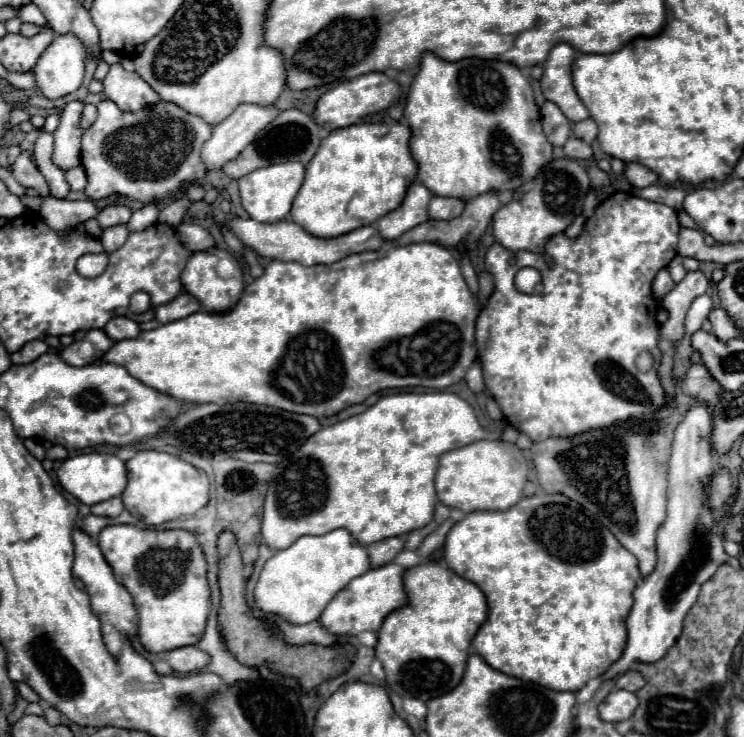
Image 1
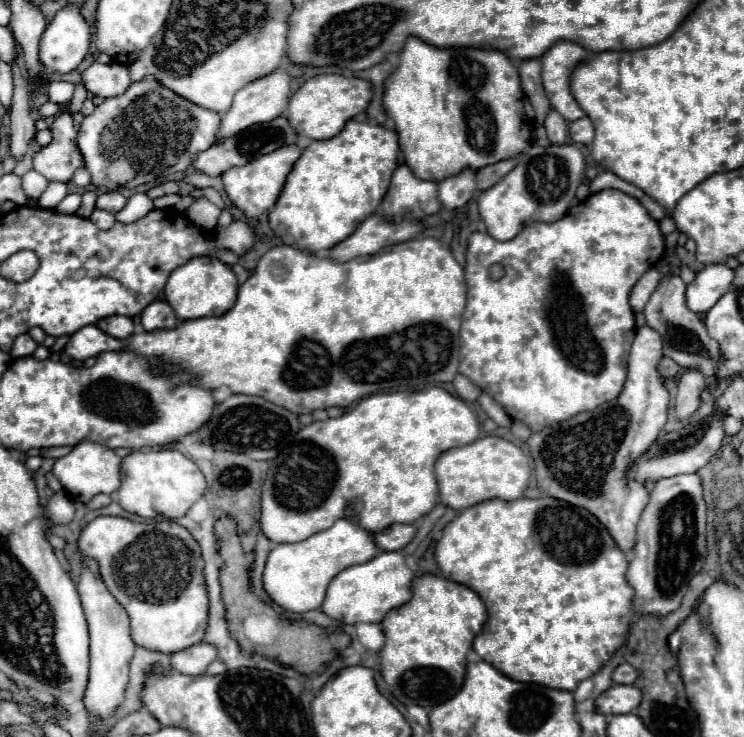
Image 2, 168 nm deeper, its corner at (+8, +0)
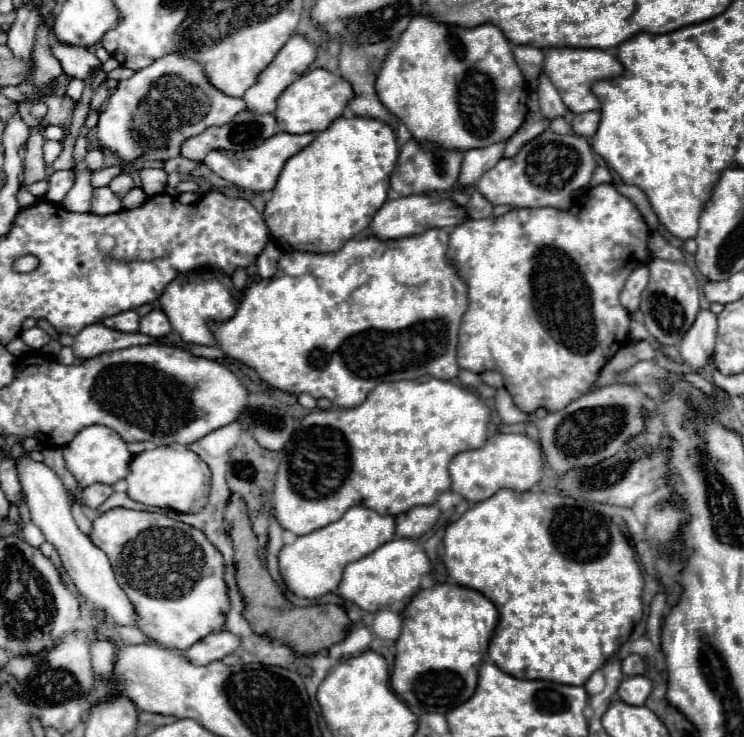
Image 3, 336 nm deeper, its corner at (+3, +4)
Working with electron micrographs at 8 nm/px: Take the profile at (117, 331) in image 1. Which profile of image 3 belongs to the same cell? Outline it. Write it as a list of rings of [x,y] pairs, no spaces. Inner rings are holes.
[[[123,311],[123,313],[117,313],[113,317],[103,319],[103,325],[117,329],[117,331],[133,333],[139,329],[139,315],[137,315],[137,311]]]

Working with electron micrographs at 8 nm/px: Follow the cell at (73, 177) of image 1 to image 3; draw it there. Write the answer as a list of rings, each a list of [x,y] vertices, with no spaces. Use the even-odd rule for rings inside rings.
[[[91,149],[91,151],[87,153],[85,161],[87,161],[87,167],[89,167],[89,171],[99,171],[99,169],[103,167],[103,153],[101,153],[101,151],[95,151],[95,149]]]

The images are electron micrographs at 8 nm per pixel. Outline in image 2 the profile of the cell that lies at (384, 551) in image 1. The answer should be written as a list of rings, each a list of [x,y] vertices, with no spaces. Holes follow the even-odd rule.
[[[390,525],[390,529],[376,533],[376,545],[380,545],[380,549],[402,549],[406,547],[412,537],[416,535],[416,527],[414,525]]]

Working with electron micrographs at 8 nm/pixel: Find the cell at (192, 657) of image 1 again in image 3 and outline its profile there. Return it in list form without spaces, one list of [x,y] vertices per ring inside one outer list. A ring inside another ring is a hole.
[[[217,631],[217,633],[211,633],[209,637],[197,641],[189,649],[185,649],[181,655],[187,661],[191,661],[193,665],[209,665],[213,661],[223,659],[229,653],[235,653],[237,647],[239,647],[239,639],[233,633]]]

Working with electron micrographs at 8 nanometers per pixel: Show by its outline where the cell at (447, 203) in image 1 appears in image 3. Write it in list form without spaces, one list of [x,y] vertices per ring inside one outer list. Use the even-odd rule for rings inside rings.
[[[495,143],[495,145],[489,145],[485,149],[465,151],[463,153],[463,163],[461,163],[459,185],[463,189],[473,187],[481,179],[481,173],[485,173],[493,165],[497,165],[497,161],[503,157],[503,149],[505,149],[505,143]]]

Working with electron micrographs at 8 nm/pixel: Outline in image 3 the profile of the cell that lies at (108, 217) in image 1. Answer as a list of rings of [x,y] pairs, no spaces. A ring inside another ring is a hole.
[[[125,173],[117,175],[117,177],[109,183],[109,189],[111,189],[119,199],[123,199],[133,187],[135,187],[135,185],[133,185],[133,179],[131,179],[129,175],[125,175]]]

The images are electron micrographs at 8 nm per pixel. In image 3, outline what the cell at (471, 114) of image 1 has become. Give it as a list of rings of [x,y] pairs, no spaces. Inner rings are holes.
[[[417,15],[403,31],[397,47],[387,55],[377,75],[377,95],[381,103],[397,115],[415,141],[437,143],[441,149],[479,149],[497,141],[507,141],[517,133],[527,117],[527,85],[515,63],[511,43],[495,25],[479,25],[475,29],[445,27],[431,17]]]

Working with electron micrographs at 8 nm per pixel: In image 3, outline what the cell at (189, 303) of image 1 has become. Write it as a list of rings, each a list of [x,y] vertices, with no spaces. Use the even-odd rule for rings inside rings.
[[[153,309],[145,317],[141,317],[139,331],[151,337],[165,337],[167,333],[171,333],[171,323],[161,309]]]

